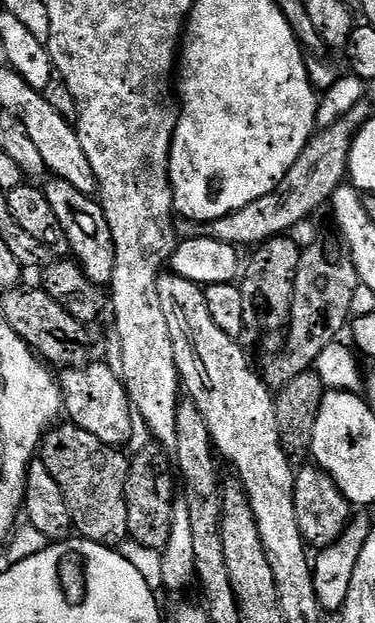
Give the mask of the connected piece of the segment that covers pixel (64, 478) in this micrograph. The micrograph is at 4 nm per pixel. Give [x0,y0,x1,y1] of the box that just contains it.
[41,420,131,548]

